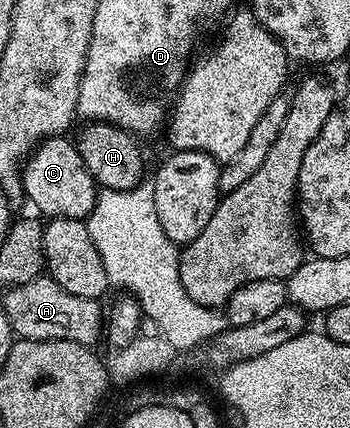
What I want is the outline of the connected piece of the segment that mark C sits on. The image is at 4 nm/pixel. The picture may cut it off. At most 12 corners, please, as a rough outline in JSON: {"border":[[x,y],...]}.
{"border":[[65,135],[42,139],[21,190],[49,219],[88,220],[99,188]]}

